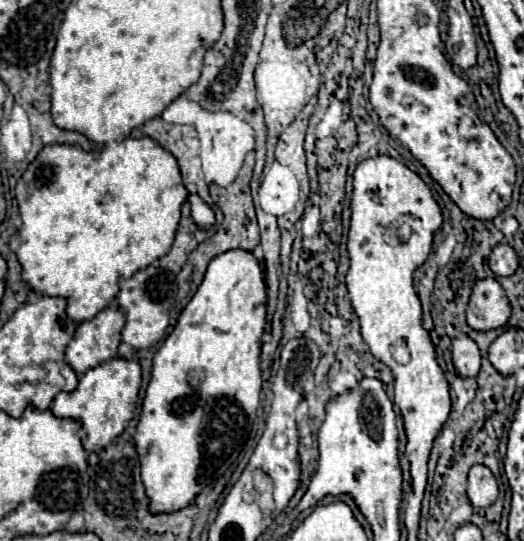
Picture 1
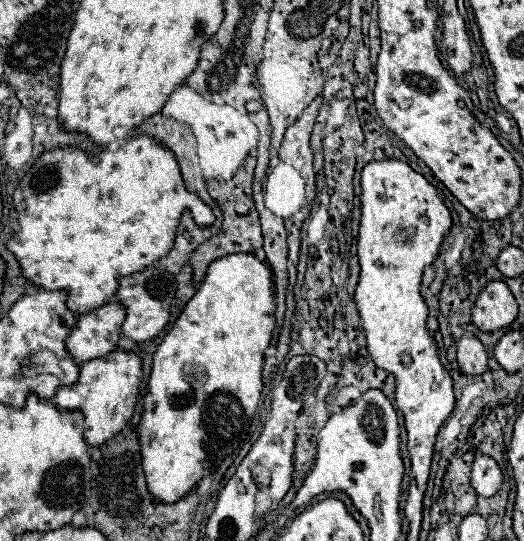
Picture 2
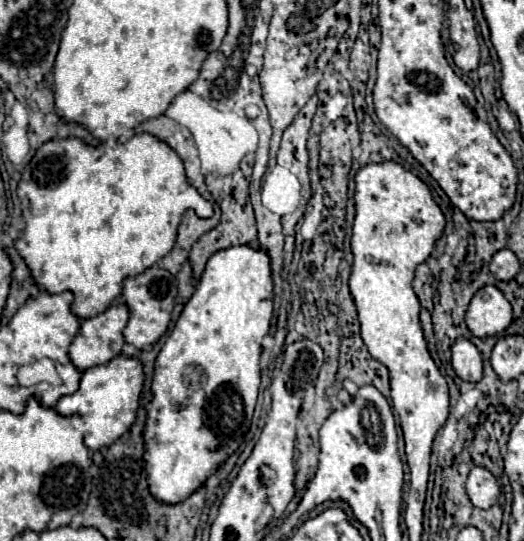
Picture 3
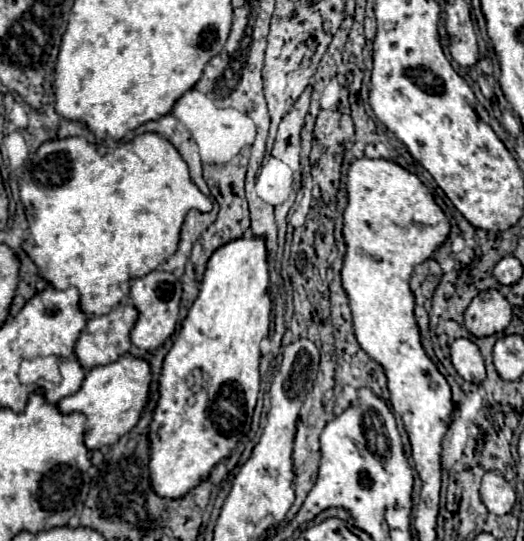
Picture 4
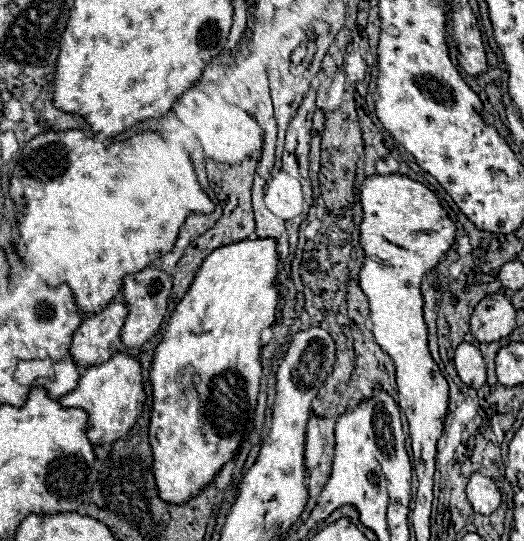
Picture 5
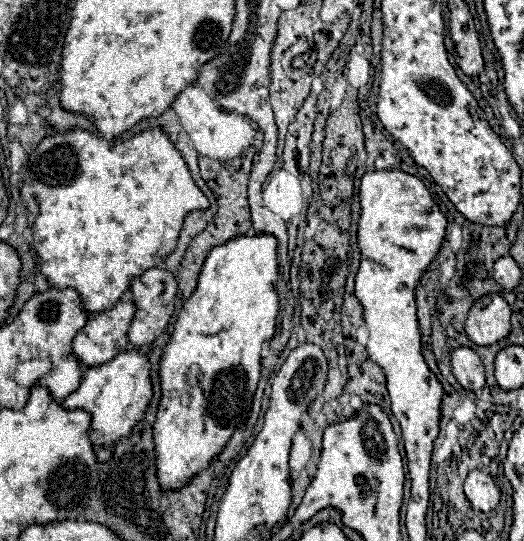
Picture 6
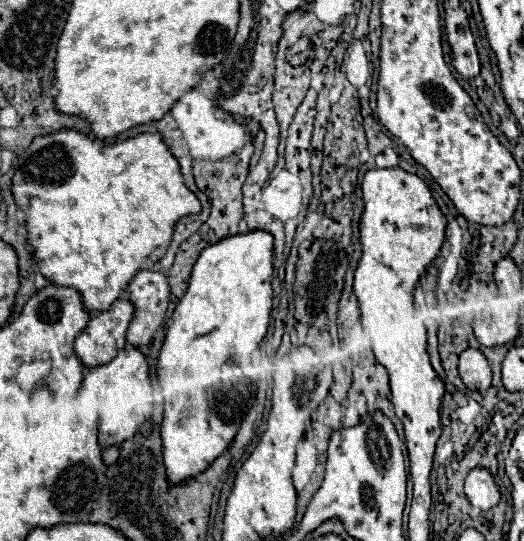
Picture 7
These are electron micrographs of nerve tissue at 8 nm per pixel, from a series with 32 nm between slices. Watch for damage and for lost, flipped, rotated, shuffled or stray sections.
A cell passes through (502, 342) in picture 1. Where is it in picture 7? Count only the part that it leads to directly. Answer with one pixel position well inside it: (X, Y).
(519, 368)

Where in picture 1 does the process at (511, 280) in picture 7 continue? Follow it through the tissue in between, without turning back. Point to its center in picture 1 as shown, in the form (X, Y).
(504, 262)

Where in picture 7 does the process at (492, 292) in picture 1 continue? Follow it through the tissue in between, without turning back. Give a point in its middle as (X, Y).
(498, 324)

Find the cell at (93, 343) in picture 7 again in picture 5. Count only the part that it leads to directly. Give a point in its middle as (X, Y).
(100, 337)

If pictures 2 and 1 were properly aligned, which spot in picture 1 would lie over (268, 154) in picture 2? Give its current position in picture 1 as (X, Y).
(265, 156)

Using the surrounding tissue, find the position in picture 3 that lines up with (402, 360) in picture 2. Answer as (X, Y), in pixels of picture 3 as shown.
(397, 353)

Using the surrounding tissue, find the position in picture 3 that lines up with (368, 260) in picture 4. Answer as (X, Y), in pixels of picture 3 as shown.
(376, 267)

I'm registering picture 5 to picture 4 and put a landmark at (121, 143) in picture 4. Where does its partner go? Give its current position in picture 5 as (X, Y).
(117, 141)

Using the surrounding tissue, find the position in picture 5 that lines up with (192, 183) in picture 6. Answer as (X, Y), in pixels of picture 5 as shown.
(197, 183)

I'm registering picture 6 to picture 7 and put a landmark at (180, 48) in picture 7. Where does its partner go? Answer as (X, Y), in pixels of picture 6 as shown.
(179, 42)

